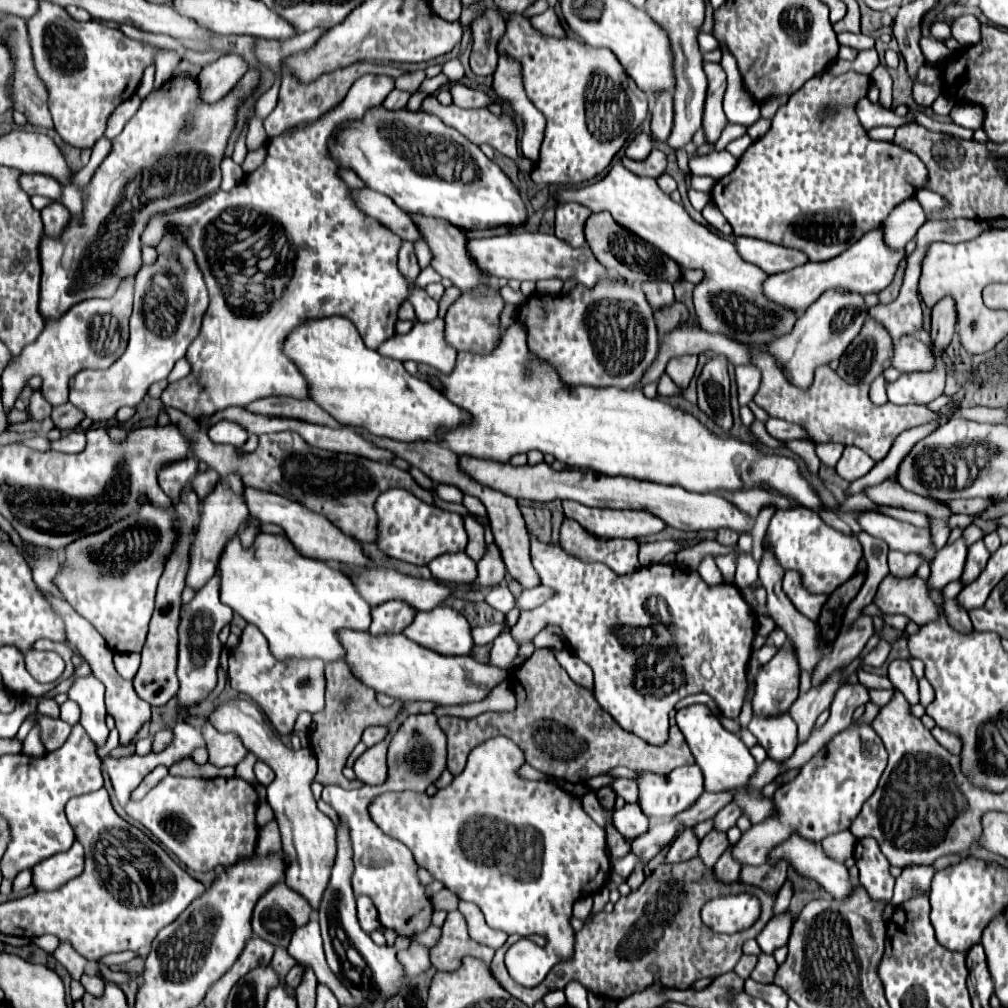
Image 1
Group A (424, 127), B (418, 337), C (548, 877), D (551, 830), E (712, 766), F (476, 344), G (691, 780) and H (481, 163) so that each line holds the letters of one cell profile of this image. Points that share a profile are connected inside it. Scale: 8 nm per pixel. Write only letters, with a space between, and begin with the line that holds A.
A H
B
C D
E
F
G

